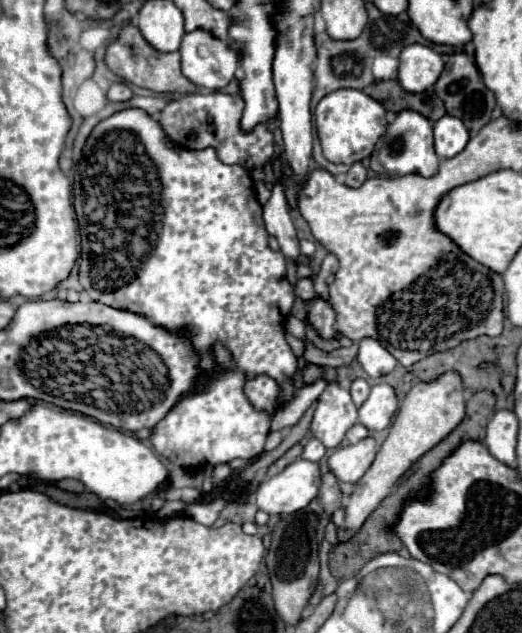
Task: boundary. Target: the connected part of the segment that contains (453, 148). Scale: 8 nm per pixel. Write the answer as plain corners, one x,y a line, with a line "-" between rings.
443,115
435,121
435,151
443,157
453,157
465,149
469,141
469,131
461,119
453,115

